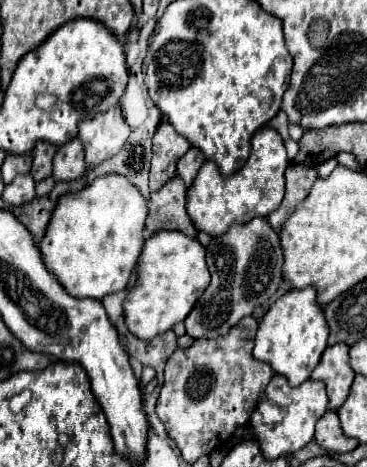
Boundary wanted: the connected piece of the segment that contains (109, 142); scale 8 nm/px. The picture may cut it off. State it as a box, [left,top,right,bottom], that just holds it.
[79,104,131,166]

